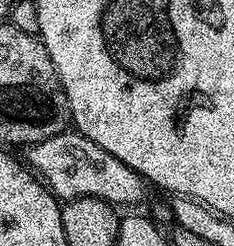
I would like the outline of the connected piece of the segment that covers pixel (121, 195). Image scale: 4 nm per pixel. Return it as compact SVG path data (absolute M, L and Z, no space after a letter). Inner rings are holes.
M69 130L54 138L46 138L31 145L27 152L28 167L61 202L89 196L104 200L113 206L121 206L120 204L136 204L144 196L146 181L143 176L139 176L130 166L118 162L114 154L106 154L102 146L90 142L90 138L86 138L78 131Z

